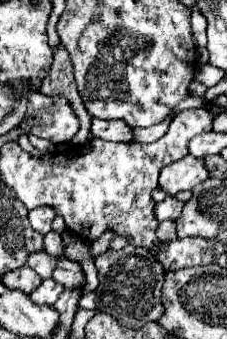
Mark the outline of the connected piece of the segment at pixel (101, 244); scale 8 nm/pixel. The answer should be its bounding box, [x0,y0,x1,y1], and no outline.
[90,233,114,257]

